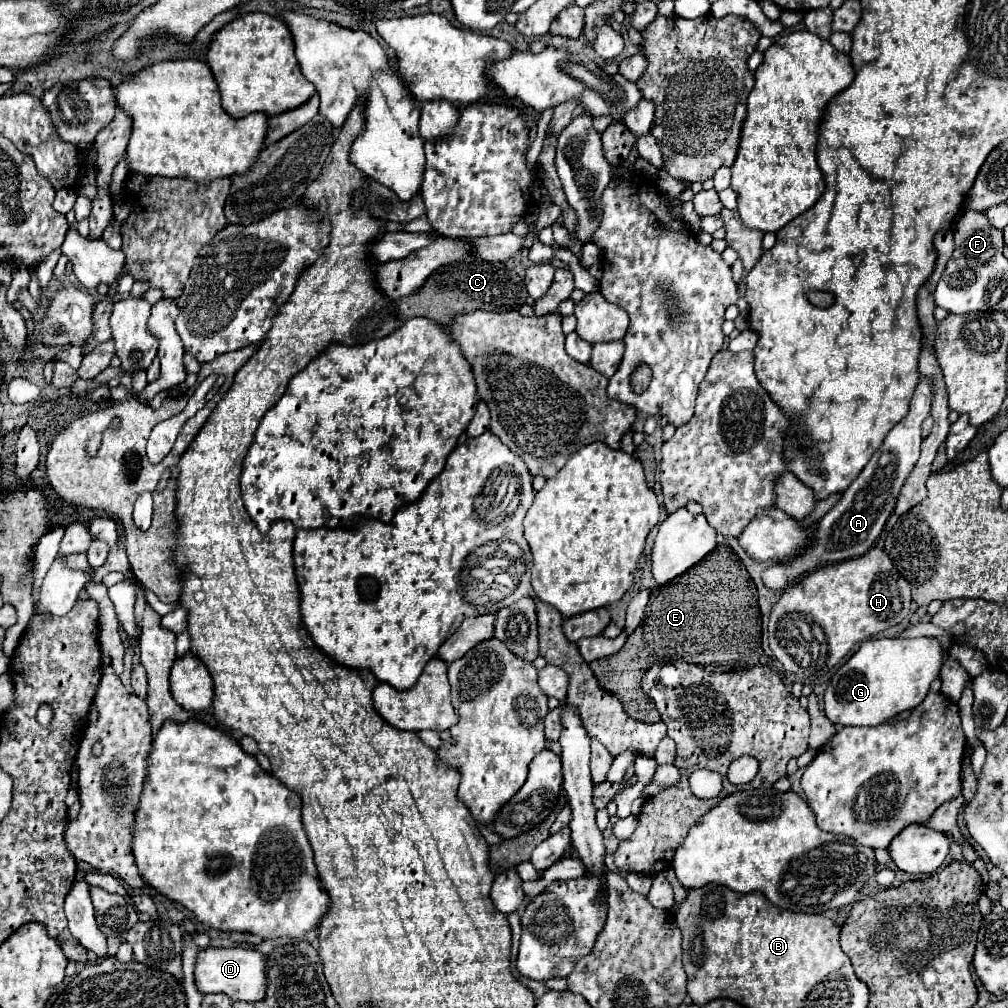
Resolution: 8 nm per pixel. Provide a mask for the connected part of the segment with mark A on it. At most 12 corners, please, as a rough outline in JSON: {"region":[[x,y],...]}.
{"region":[[935,380],[821,520],[811,548],[763,572],[781,592],[827,562],[865,554],[921,450]]}

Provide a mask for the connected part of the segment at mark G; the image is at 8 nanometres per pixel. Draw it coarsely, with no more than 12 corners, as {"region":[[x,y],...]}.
{"region":[[871,638],[833,674],[825,716],[877,726],[939,678],[939,638]]}

